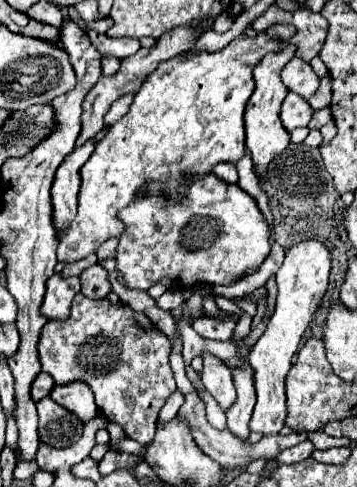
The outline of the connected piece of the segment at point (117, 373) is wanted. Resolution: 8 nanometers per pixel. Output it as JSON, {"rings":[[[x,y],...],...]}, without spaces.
{"rings":[[[77,293],[71,303],[69,317],[65,321],[49,321],[49,325],[43,327],[37,351],[41,371],[49,375],[39,373],[31,383],[33,401],[49,395],[55,383],[63,385],[85,379],[101,413],[109,421],[121,425],[123,431],[139,445],[147,447],[153,439],[159,411],[167,397],[175,391],[175,379],[169,365],[171,341],[149,319],[137,315],[125,303],[87,299]]]}

